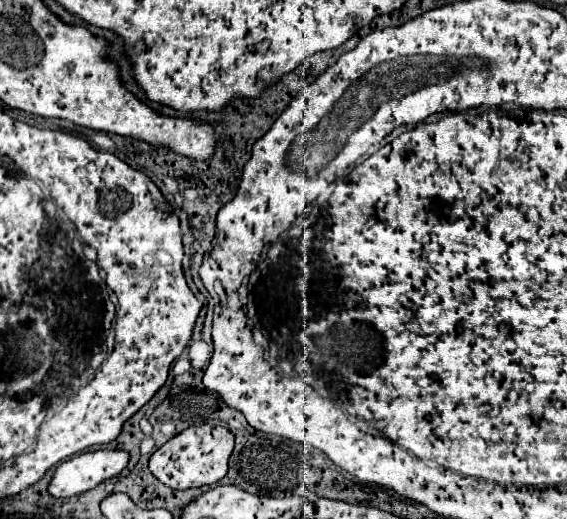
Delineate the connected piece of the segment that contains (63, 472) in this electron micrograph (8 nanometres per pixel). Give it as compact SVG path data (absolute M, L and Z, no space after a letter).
M97 450L79 454L55 468L49 482L49 494L55 498L71 498L87 492L107 478L117 476L129 462L123 450Z

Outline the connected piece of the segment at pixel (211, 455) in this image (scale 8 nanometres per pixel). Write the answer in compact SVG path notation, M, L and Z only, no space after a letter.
M203 424L197 428L187 428L181 434L165 442L149 460L149 470L169 488L187 490L193 486L207 486L221 480L227 474L227 464L233 452L235 438L223 426Z

